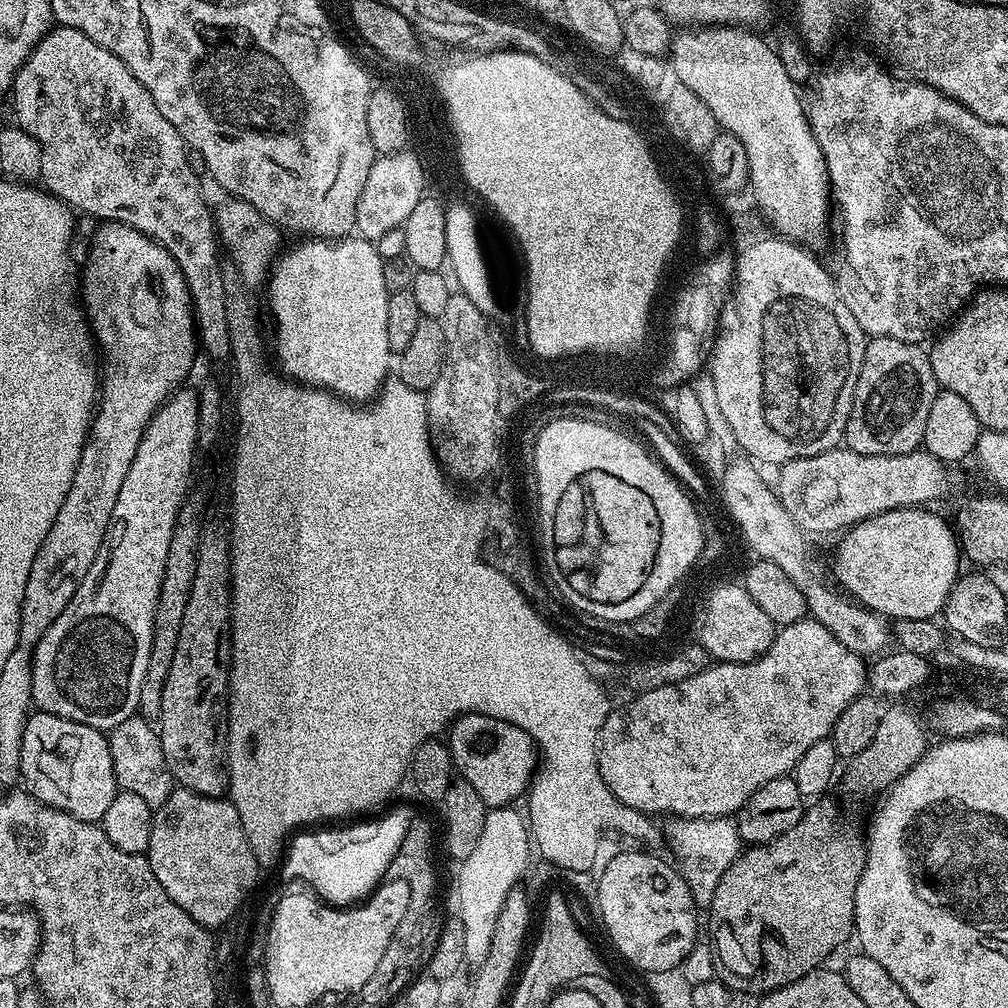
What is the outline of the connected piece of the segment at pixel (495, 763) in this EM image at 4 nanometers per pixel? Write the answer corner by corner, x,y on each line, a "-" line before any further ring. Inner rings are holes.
465,712
452,721
446,732
446,743
452,751
455,771
482,798
487,809
511,805
525,795
538,769
538,749
526,730
498,718
477,712

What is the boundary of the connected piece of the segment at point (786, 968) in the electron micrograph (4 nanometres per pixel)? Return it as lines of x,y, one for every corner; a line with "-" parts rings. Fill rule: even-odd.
820,798
815,801
816,804
805,811
804,816
798,822
798,826
790,826
790,830
786,830
786,834
778,834
778,838
774,838
765,844
751,845
747,850
741,851
740,855
726,870
718,882
717,889
714,890
713,904
706,910
708,916
708,932
712,935
710,945
715,956
715,963
718,965
719,979
723,980
724,985
731,988
733,993
749,992
753,998
759,998
766,992
773,992
782,986
786,986
790,982
798,982
798,978
802,978
806,974
810,974
815,968
821,967
825,963
824,960
831,954
835,948
840,948
849,939
854,936
856,927
856,915
854,914
854,898
858,890
858,882
862,878
862,870
866,866
866,858
868,857
868,849
866,847
865,837
860,836
860,832
856,829
856,824
852,820
844,820
844,812
829,798

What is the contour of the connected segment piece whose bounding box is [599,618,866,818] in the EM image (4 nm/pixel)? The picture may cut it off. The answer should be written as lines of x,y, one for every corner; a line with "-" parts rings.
805,618
785,624
777,631
772,639
772,645
766,649
756,660
748,660
744,664
730,664
727,662
713,663
711,668
694,674
694,678
686,678
682,682
663,684
657,688
641,691
641,696
633,698
629,704
621,708
613,707
602,726
599,743
599,767
605,786
609,788
626,807
647,814
654,812
673,812
673,817
731,817
739,812
740,807
752,797
754,790
766,786
779,776
786,776
795,768
798,758
814,746
814,742
829,739
832,735
834,722
838,722
838,714
854,702
854,698
862,695
866,688
866,664
858,654
846,650
826,626
822,626
817,620

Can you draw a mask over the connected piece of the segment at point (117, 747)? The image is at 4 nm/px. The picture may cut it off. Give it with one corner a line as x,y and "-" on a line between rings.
137,714
126,718
126,722
118,722
118,726
107,733
107,738
117,789
138,794
138,798
143,798
153,810
160,808
162,802
170,798
174,781
163,757
159,731

